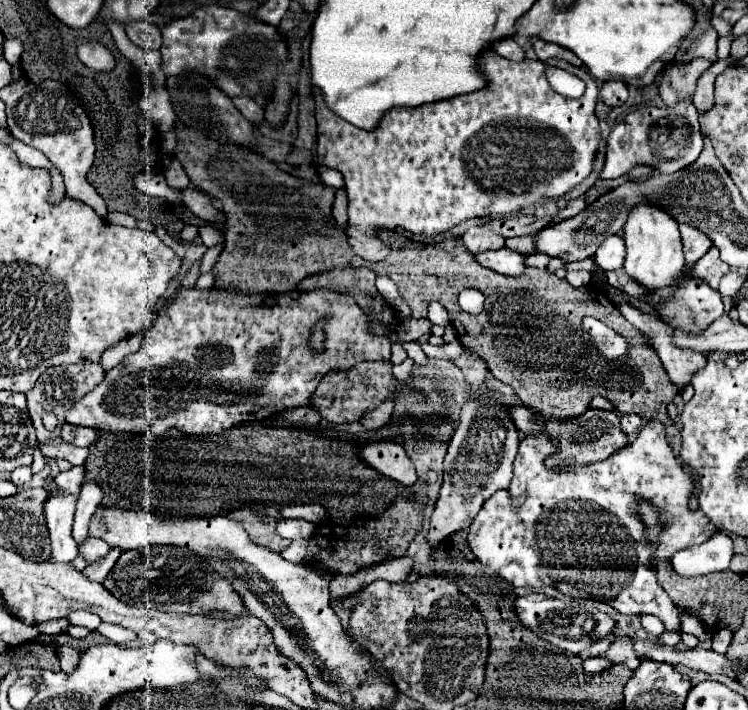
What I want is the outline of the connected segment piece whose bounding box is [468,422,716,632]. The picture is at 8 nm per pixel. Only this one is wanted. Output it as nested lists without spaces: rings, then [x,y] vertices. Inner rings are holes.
[[[648,422],[634,442],[626,444],[604,462],[570,466],[562,472],[550,472],[544,468],[544,458],[552,452],[554,448],[544,434],[528,436],[520,442],[518,456],[514,460],[512,484],[508,486],[508,490],[498,490],[494,496],[490,496],[470,524],[468,544],[476,558],[516,588],[552,586],[564,596],[608,602],[622,614],[634,614],[634,610],[644,610],[646,614],[658,616],[664,622],[666,632],[680,632],[680,610],[656,582],[656,556],[662,556],[660,560],[664,560],[682,548],[700,544],[716,530],[716,526],[704,516],[702,510],[688,510],[688,498],[692,494],[694,482],[674,458],[666,442],[664,426],[660,422]],[[522,494],[526,494],[524,504],[512,506],[510,496]],[[638,498],[646,498],[658,510],[662,510],[664,532],[660,534],[658,550],[652,550],[650,542],[644,536],[644,524],[640,522],[636,510]]]

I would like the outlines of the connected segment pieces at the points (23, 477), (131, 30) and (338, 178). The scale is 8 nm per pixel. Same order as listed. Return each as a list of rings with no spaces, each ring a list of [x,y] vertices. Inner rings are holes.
[[[20,466],[20,468],[16,468],[16,470],[10,474],[10,480],[12,480],[16,486],[22,486],[24,482],[30,480],[30,476],[32,476],[30,466]]]
[[[146,20],[126,26],[126,36],[130,38],[132,44],[136,44],[140,48],[146,48],[146,50],[160,48],[160,30]]]
[[[322,168],[320,170],[320,176],[322,176],[322,182],[324,184],[328,184],[328,186],[332,186],[332,188],[342,188],[342,174],[338,172],[338,170],[334,170],[334,168]]]

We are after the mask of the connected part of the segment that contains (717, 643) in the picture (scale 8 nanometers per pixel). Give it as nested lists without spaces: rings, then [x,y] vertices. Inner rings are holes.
[[[726,628],[726,630],[719,630],[712,636],[712,650],[716,650],[716,652],[728,650],[730,640],[732,640],[732,638],[730,638],[730,630],[728,630],[728,628]]]

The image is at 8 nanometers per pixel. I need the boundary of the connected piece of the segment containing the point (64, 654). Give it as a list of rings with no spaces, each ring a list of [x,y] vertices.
[[[58,646],[58,660],[62,664],[64,672],[72,672],[72,668],[76,666],[76,660],[80,656],[80,652],[76,652],[72,646]]]

